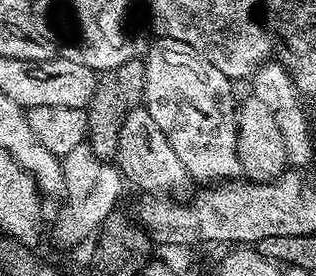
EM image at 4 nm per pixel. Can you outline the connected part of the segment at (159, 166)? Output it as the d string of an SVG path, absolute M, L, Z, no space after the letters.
M145 106L131 108L121 122L117 163L128 185L136 184L147 194L156 194L161 198L178 197L178 192L185 191L193 184L185 166L181 166L181 158L177 158L173 146L169 146L169 138L161 134L157 122L149 118L149 110Z

